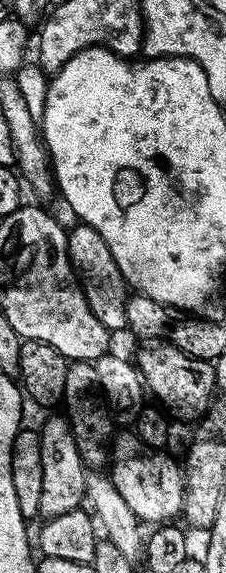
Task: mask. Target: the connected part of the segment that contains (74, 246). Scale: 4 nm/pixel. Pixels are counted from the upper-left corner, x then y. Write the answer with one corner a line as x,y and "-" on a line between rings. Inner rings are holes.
77,224
67,231
67,236
68,259
72,262
80,287
84,290
86,304
90,304
90,312
94,312
98,320
102,320
109,332
120,329
123,331
128,324
130,286
118,268
118,260
114,260
114,252
110,252
106,240
102,240
102,236
98,236
98,232
89,226

